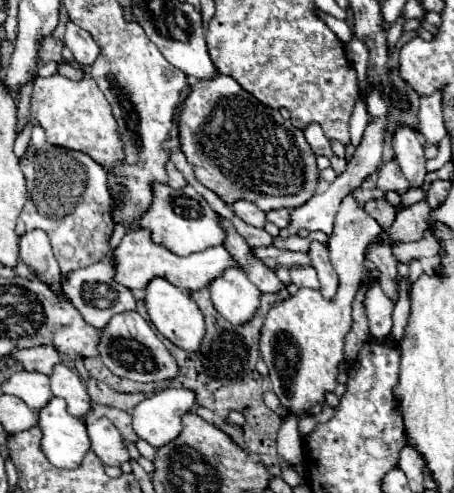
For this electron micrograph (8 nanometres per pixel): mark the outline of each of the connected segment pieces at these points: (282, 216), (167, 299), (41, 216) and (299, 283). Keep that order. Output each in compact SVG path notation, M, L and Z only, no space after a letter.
M282 208L282 210L272 210L266 214L266 218L270 222L274 222L278 228L288 228L290 224L290 210L288 208Z
M154 278L148 286L146 286L146 310L150 314L152 324L158 328L158 332L162 336L166 336L170 342L174 342L178 348L186 350L186 352L196 352L200 348L200 342L206 334L206 324L204 324L204 314L200 312L200 308L196 306L196 302L192 300L192 296L180 288L176 288L174 284L166 282L164 278Z
M40 126L32 128L30 146L20 160L20 168L26 176L28 202L18 216L16 234L24 236L34 228L44 230L64 276L104 260L110 252L108 240L114 230L110 218L112 196L108 188L108 172L82 152L48 144Z
M308 266L306 270L290 270L290 278L292 284L296 288L312 288L312 290L320 290L320 282L316 278L316 270L312 266Z

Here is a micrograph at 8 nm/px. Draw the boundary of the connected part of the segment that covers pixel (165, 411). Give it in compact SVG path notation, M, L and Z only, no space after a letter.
M170 388L156 392L134 408L136 434L154 448L172 442L182 432L182 414L196 406L196 392L188 388Z

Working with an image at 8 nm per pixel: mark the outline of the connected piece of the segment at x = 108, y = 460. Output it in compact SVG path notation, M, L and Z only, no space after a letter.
M108 418L88 424L88 434L92 440L92 452L96 452L106 466L122 466L126 460L130 460L118 428Z

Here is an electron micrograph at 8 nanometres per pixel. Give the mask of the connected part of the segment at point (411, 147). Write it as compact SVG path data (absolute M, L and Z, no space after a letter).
M400 126L394 134L394 152L410 186L420 188L424 184L428 170L426 170L424 146L418 132L414 132L408 126Z

